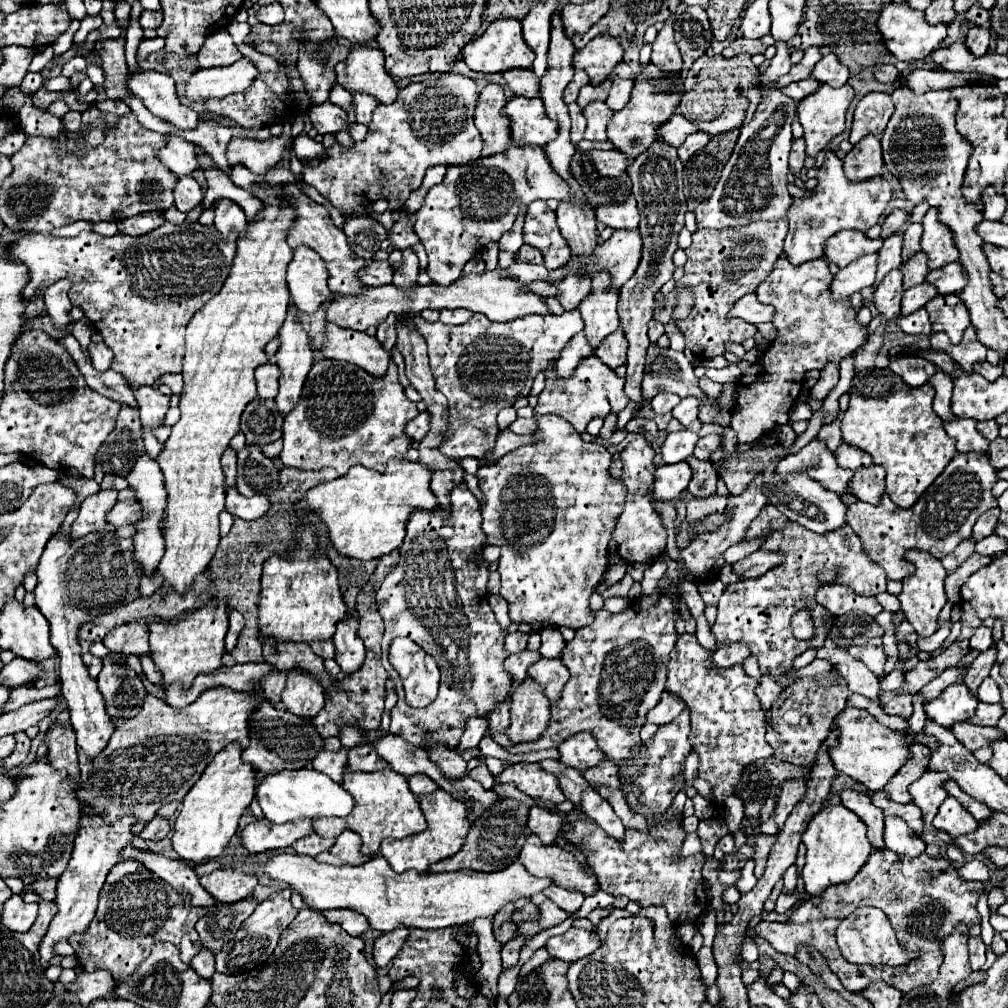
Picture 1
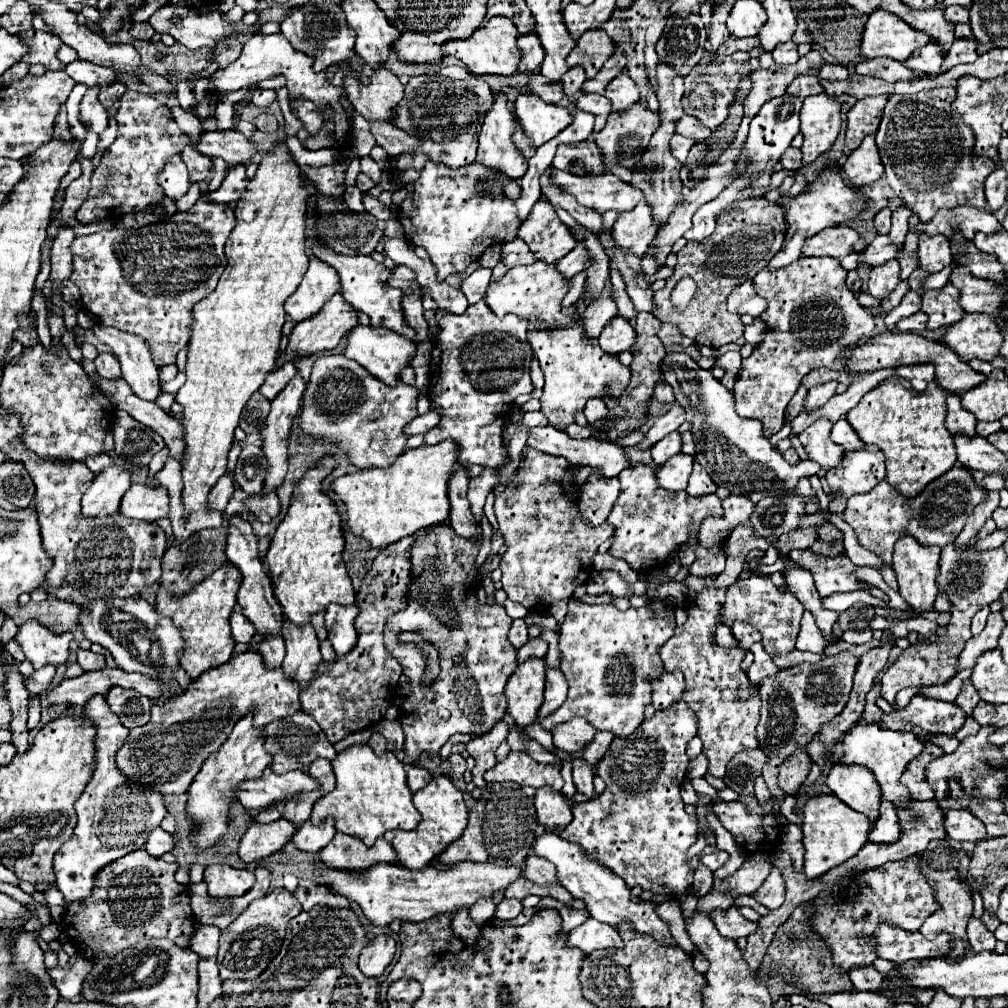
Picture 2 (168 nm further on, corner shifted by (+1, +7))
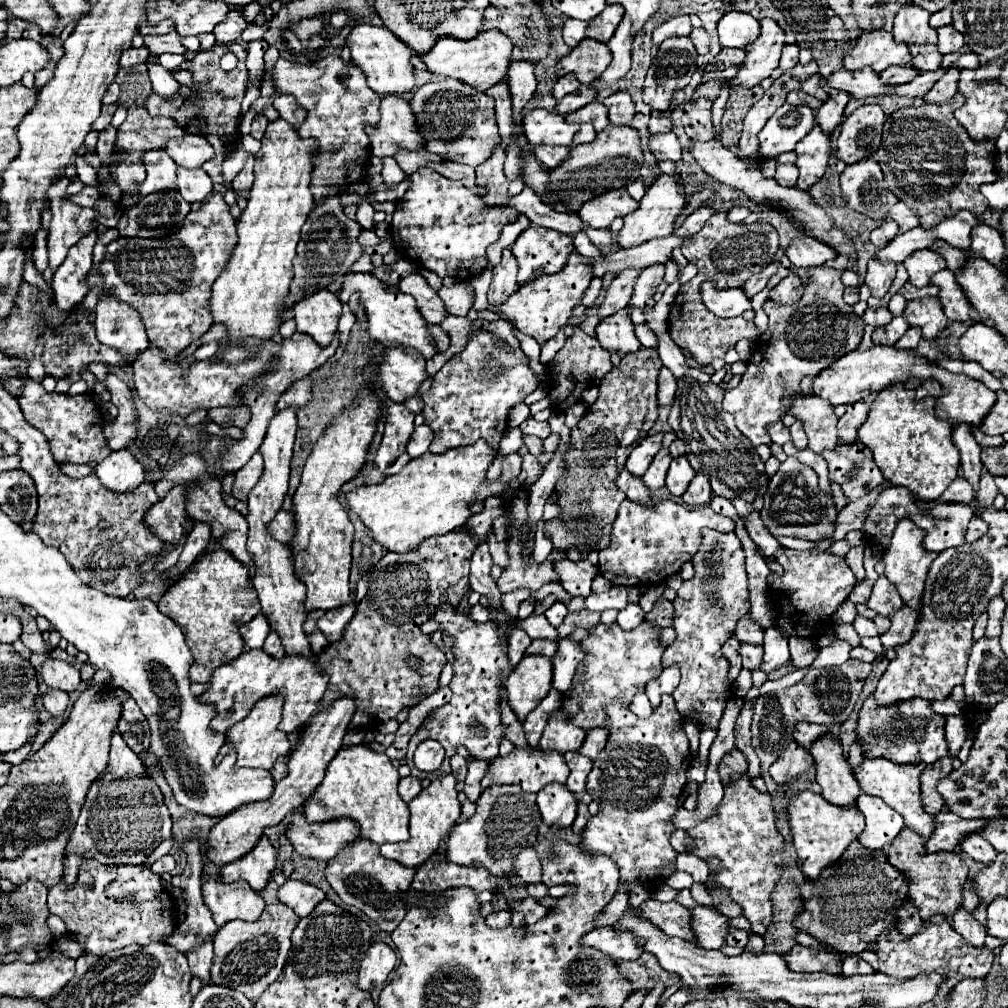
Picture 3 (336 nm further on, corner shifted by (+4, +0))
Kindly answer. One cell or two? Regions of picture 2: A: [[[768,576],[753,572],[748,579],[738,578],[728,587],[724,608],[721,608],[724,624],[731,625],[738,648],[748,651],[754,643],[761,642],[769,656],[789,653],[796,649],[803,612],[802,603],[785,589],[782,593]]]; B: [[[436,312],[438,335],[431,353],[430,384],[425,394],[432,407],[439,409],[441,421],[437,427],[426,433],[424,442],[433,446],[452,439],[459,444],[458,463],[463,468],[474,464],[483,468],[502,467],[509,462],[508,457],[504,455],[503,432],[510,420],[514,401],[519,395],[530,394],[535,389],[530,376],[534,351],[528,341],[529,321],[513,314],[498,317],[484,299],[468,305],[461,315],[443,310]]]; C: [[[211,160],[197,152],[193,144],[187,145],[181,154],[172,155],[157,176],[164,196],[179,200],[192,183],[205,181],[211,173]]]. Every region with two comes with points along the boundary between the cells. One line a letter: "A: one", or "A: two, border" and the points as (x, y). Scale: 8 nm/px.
A: two, border (731, 625), (736, 620), (748, 622), (760, 633), (761, 641)
B: one
C: two, border (180, 154), (179, 156), (188, 173), (187, 176), (190, 184)

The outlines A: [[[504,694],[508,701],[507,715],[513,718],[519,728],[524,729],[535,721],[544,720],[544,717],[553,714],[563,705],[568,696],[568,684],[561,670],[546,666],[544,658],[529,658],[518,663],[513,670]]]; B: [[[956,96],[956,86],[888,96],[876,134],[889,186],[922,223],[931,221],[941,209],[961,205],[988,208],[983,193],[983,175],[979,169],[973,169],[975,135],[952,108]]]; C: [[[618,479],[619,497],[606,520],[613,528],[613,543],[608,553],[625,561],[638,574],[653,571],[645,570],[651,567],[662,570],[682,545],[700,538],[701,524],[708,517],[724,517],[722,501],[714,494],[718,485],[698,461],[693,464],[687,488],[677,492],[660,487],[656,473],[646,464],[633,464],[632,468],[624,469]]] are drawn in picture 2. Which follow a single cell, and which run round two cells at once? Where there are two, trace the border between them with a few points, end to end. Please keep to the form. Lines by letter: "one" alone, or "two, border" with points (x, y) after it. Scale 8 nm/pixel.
A: two, border (546, 666), (543, 697), (536, 716), (538, 720)
B: one
C: two, border (684, 490), (692, 496), (713, 494)

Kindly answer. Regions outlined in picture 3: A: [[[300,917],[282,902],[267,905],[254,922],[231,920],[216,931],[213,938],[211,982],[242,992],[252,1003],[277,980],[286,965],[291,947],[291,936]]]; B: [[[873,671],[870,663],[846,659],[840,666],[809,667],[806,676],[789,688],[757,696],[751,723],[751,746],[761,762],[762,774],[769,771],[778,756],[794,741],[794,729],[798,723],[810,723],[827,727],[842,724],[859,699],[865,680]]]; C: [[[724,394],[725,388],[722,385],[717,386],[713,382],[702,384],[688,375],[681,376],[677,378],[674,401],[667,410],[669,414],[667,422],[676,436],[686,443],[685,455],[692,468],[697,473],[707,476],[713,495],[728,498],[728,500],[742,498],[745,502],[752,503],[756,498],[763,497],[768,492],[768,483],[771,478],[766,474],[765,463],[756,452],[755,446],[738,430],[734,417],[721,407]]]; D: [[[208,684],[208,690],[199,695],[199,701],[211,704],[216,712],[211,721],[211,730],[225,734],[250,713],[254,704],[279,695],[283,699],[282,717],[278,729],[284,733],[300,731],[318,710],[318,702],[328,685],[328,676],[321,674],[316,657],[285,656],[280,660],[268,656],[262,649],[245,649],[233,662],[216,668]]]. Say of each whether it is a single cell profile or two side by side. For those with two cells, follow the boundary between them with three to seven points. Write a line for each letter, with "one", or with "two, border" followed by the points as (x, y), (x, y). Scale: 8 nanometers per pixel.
A: one
B: one
C: one
D: one

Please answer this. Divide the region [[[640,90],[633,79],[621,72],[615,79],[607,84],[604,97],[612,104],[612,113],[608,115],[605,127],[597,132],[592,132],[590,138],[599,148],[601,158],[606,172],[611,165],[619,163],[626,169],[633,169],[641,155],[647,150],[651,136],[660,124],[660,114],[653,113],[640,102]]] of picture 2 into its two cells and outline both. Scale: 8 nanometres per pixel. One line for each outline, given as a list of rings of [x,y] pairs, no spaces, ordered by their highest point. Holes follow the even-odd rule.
[[[621,72],[607,84],[604,97],[612,104],[612,112],[625,112],[640,103],[640,90],[633,79]]]
[[[641,102],[625,112],[612,112],[608,115],[605,127],[597,132],[592,132],[590,138],[599,148],[601,158],[606,172],[609,172],[611,165],[619,163],[626,169],[633,169],[641,155],[647,150],[651,136],[660,124],[660,114],[653,113]]]

